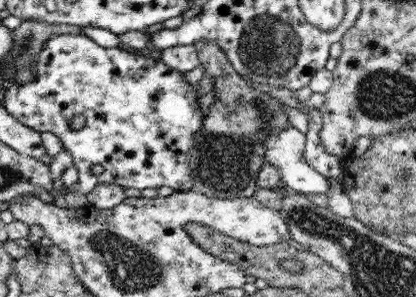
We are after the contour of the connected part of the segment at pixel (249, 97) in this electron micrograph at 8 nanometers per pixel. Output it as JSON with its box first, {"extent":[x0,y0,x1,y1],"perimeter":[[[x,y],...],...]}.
{"extent":[190,39,291,199],"perimeter":[[[206,39],[194,46],[199,65],[215,81],[212,89],[215,101],[204,111],[203,126],[193,137],[190,147],[190,176],[194,184],[191,191],[218,199],[253,197],[258,190],[257,178],[266,163],[267,149],[263,147],[262,135],[286,129],[291,125],[290,119],[279,100],[248,87],[217,43]]]}

